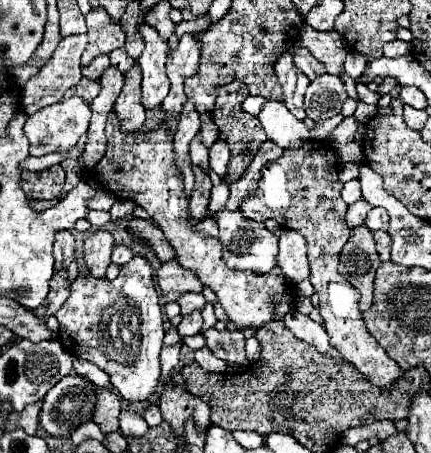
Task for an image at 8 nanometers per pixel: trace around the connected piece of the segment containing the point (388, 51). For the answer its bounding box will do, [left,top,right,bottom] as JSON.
[383,40,411,58]

